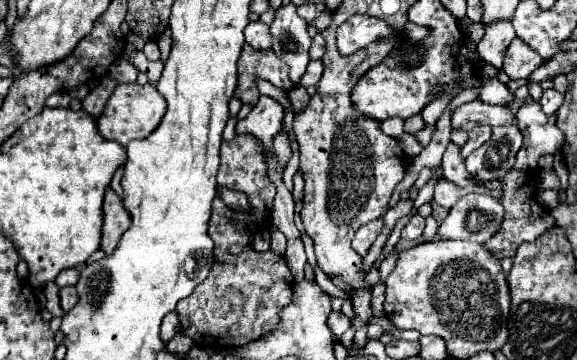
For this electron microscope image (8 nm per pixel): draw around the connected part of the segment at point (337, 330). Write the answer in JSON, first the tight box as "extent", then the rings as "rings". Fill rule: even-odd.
{"extent":[328,311,350,337],"rings":[[[340,311],[338,313],[330,313],[330,317],[328,317],[328,327],[332,329],[332,333],[336,335],[336,337],[340,337],[340,335],[344,335],[348,329],[350,329],[350,319],[346,317],[346,315],[342,315]]]}

